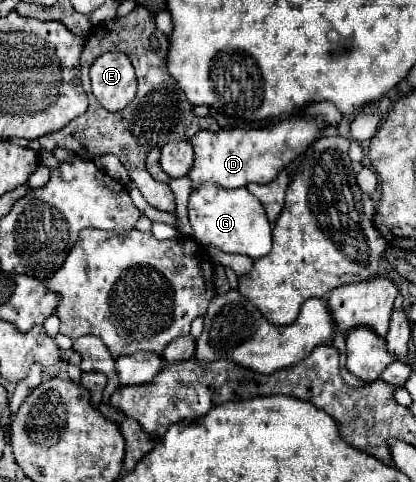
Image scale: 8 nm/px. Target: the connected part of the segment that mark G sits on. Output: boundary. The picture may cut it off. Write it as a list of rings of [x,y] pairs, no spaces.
[[[206,183],[190,195],[188,217],[194,231],[194,239],[204,247],[216,247],[224,253],[240,253],[250,259],[266,255],[272,247],[272,227],[266,219],[262,203],[246,189],[222,189]]]

